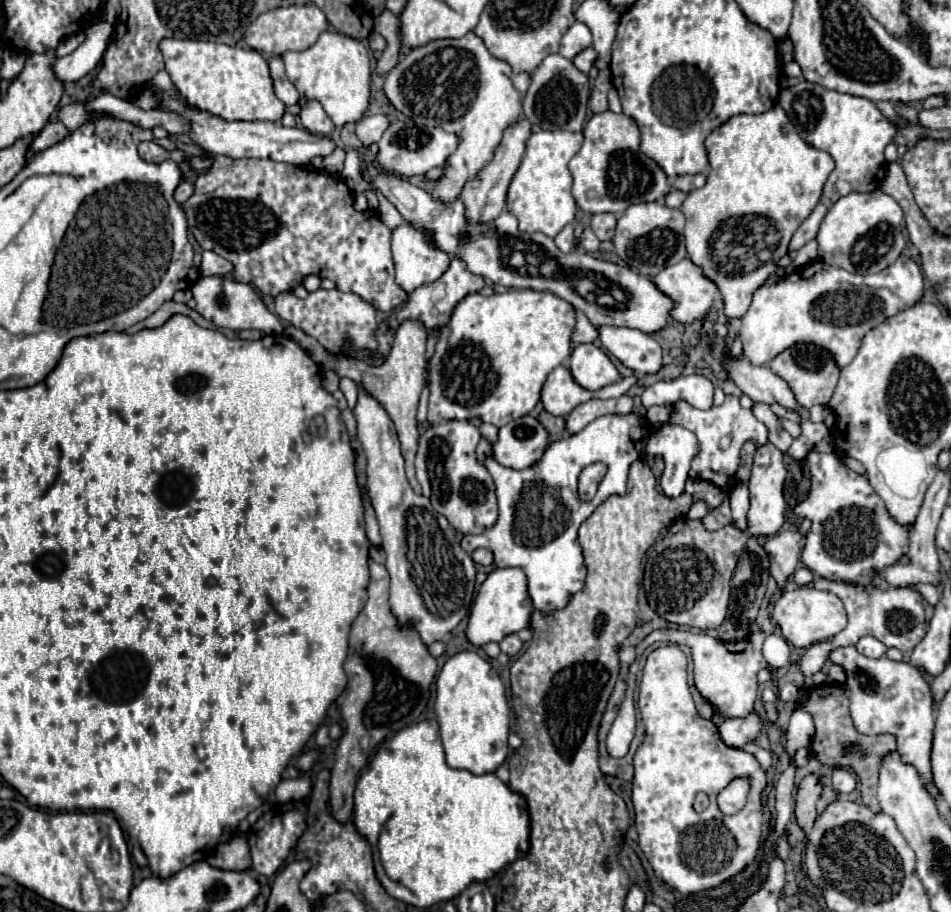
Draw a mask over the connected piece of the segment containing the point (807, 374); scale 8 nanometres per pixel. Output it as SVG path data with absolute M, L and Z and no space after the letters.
M798 344L798 346L784 350L770 362L770 368L774 374L778 374L780 378L784 378L788 382L796 400L806 408L812 408L814 404L826 406L834 394L834 388L838 384L838 374L840 374L840 370L838 370L836 362L830 358L830 354L826 350L822 350L818 346L810 346L810 344Z

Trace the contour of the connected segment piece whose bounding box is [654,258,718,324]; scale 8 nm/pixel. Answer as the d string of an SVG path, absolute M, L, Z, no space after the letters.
M690 258L662 270L654 278L654 284L666 296L678 302L678 306L672 310L672 318L684 324L700 320L710 310L714 296L718 294L718 286L704 276L702 268Z

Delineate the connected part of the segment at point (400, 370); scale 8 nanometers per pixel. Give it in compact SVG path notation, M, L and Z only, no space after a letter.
M410 320L402 322L402 326L394 334L392 350L390 350L386 362L380 366L371 366L362 360L342 354L330 354L320 344L318 346L312 344L312 346L304 346L304 348L308 348L312 358L316 358L324 370L336 370L338 376L352 378L354 382L364 386L374 398L378 398L378 402L382 402L382 406L390 414L392 422L396 424L396 432L398 432L398 438L402 444L402 456L406 460L408 482L410 482L412 490L416 494L420 494L420 486L414 476L414 456L416 456L418 438L420 438L416 410L418 410L418 400L420 400L420 394L422 394L422 388L426 382L426 356L424 356L426 354L426 328L420 322L410 322Z

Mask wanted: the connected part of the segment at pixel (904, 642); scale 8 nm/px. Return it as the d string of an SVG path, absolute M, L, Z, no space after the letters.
M818 578L812 584L818 590L828 590L828 592L836 594L844 602L844 608L848 614L848 626L840 634L836 634L834 638L816 642L810 648L806 648L806 654L800 660L800 668L806 676L806 682L804 682L806 690L812 688L812 676L826 666L828 656L834 648L852 646L858 642L860 636L868 634L868 636L878 638L886 646L894 646L902 652L908 652L924 638L924 634L928 630L928 622L934 616L934 608L922 598L922 594L916 590L910 590L910 588L892 588L892 590L880 590L874 586L862 588L862 586L832 582L832 580L824 580L824 578Z

